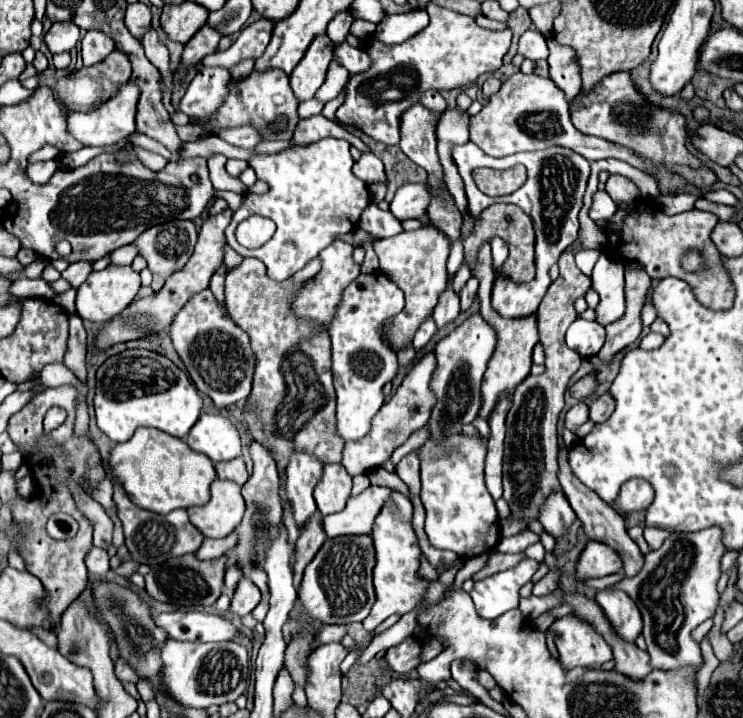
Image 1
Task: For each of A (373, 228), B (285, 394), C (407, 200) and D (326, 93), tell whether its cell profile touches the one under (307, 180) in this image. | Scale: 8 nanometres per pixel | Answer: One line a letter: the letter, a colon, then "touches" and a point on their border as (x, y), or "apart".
A: touches (361, 213)
B: touches (266, 268)
C: apart
D: apart

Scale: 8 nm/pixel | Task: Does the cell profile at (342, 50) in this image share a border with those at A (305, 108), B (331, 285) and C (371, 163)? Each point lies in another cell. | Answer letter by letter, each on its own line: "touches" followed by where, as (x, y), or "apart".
A: apart
B: apart
C: apart

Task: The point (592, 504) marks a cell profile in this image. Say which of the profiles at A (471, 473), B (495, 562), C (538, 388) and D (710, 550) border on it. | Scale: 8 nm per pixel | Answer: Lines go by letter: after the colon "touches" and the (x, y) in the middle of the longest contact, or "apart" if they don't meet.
A: apart
B: apart
C: touches (557, 469)
D: touches (639, 570)

